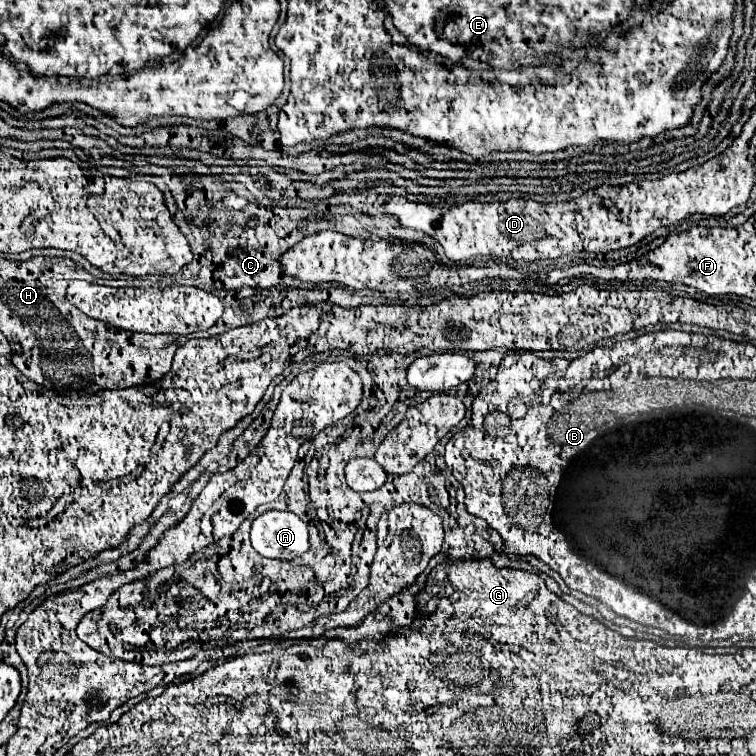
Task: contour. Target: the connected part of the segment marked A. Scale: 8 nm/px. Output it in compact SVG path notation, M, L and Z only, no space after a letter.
M266 511L252 521L252 547L270 559L290 561L310 549L306 523L288 511Z

